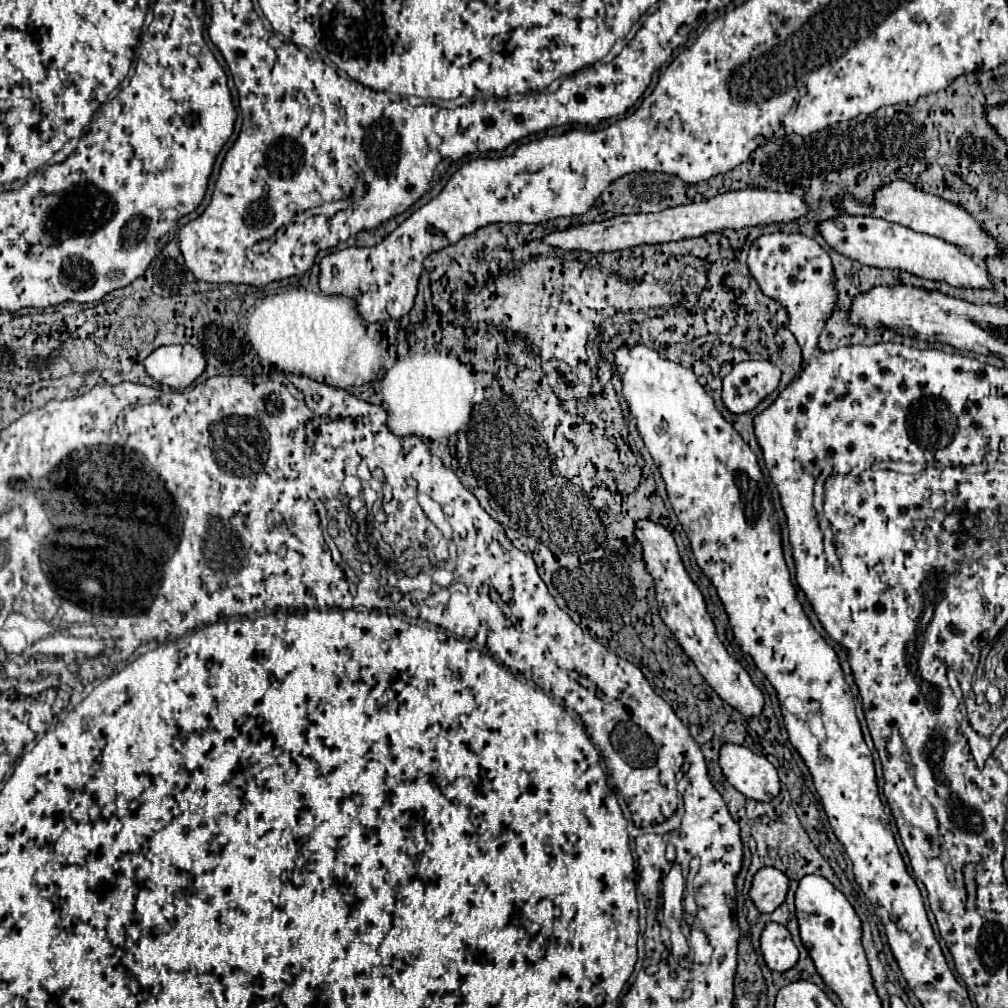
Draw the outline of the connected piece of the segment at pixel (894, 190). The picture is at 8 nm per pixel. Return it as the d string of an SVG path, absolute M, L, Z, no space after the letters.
M897 179L891 185L883 187L881 191L877 191L875 195L875 205L873 205L873 213L875 217L881 217L885 221L891 223L899 223L903 227L909 227L917 233L925 233L925 235L933 235L939 237L951 245L961 247L965 253L969 253L973 259L983 261L983 259L1001 259L1007 255L1007 249L1001 249L995 241L995 237L983 229L983 225L973 219L963 207L953 205L941 197L923 193L919 189L915 189L911 183Z

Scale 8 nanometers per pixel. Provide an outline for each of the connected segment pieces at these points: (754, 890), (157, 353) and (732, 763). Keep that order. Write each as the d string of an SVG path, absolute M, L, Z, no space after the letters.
M763 867L757 871L749 895L759 911L773 913L787 899L787 891L789 877L775 867Z
M167 345L155 349L145 359L145 371L161 385L171 389L189 387L205 369L205 359L197 347Z
M723 745L719 765L727 781L747 799L771 801L781 791L777 769L763 757L741 745Z

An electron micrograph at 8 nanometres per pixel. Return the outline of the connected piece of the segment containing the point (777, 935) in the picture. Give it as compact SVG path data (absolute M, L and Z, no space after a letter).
M773 921L767 923L761 935L761 949L763 949L765 963L779 973L793 969L799 961L799 951L791 939L791 933L787 931L785 925Z

